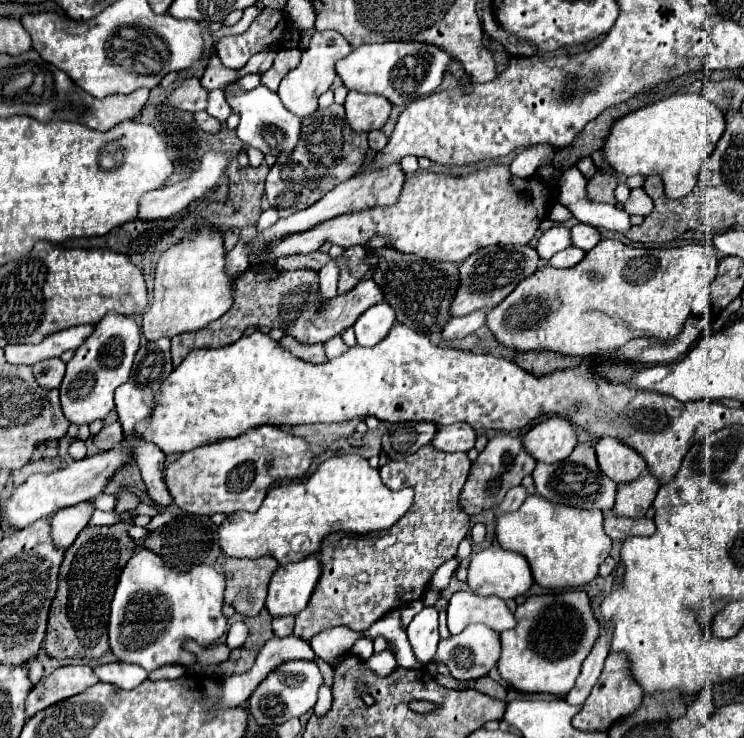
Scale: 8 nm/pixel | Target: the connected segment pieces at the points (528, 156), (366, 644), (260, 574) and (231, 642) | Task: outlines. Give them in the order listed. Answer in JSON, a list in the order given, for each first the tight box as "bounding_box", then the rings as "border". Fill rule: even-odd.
[{"bounding_box":[511,146,553,178],"border":[[[533,146],[527,148],[525,152],[517,154],[517,158],[511,164],[511,174],[517,178],[531,178],[535,174],[535,170],[539,168],[541,160],[549,158],[553,154],[551,146]]]},{"bounding_box":[351,637,374,660],"border":[[[360,637],[352,646],[351,652],[358,655],[362,660],[367,660],[374,653],[373,640]]]},{"bounding_box":[213,556,279,616],"border":[[[219,556],[213,566],[227,580],[225,604],[233,606],[241,616],[257,616],[265,606],[267,586],[279,562],[271,556],[257,560]]]},{"bounding_box":[225,620,247,650],"border":[[[239,620],[239,622],[231,624],[231,628],[229,628],[229,632],[227,632],[225,644],[227,644],[229,650],[237,650],[237,648],[243,646],[245,638],[247,638],[247,626],[245,626],[243,620]]]}]

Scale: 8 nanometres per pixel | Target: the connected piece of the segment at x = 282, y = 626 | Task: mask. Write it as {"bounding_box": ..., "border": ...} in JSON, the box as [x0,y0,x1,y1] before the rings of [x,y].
{"bounding_box":[273,616,295,638],"border":[[[283,616],[283,618],[275,618],[273,620],[273,632],[275,632],[277,638],[291,636],[293,634],[293,626],[295,626],[295,618],[293,616]]]}

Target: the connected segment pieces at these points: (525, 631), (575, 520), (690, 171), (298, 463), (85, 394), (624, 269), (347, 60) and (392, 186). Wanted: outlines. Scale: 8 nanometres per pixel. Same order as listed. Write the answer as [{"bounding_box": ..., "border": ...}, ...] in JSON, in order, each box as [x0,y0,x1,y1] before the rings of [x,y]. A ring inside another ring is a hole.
[{"bounding_box":[497,590,599,696],"border":[[[567,590],[561,594],[529,596],[521,606],[517,606],[515,620],[517,620],[517,626],[511,630],[505,630],[501,634],[503,652],[501,652],[501,658],[497,664],[501,678],[507,680],[519,692],[529,692],[529,694],[547,692],[547,694],[565,696],[575,686],[581,662],[591,652],[591,648],[595,644],[595,636],[599,634],[599,622],[593,616],[587,594],[581,590]]]},{"bounding_box":[495,494,611,588],"border":[[[539,494],[527,496],[517,512],[501,516],[495,528],[499,546],[523,554],[529,560],[535,582],[543,588],[575,588],[589,584],[611,552],[611,538],[603,532],[601,510],[553,504]]]},{"bounding_box":[603,94,725,198],"border":[[[673,94],[665,100],[643,106],[615,120],[603,144],[603,158],[617,174],[625,174],[625,176],[657,174],[663,180],[667,198],[683,198],[693,190],[699,168],[715,150],[715,144],[723,134],[723,130],[725,130],[725,114],[717,110],[711,102],[707,102],[701,94]]]},{"bounding_box":[165,426,313,516],"border":[[[259,426],[253,428],[251,432],[245,432],[243,436],[231,438],[231,440],[219,440],[215,444],[209,446],[199,446],[191,452],[181,454],[171,466],[167,466],[165,470],[165,482],[167,488],[175,500],[175,504],[189,514],[199,514],[199,516],[213,516],[217,512],[221,514],[233,514],[233,512],[257,512],[267,490],[283,480],[283,478],[299,478],[307,472],[309,464],[313,460],[311,450],[307,448],[307,442],[299,440],[297,436],[291,436],[287,430],[283,428],[275,428],[275,426]]]},{"bounding_box":[59,312,141,424],"border":[[[107,312],[103,320],[95,326],[93,334],[75,350],[73,358],[67,362],[67,374],[59,386],[63,414],[71,424],[91,424],[103,420],[113,406],[113,392],[119,388],[131,372],[133,358],[139,350],[141,330],[133,318]]]},{"bounding_box":[487,240,717,356],"border":[[[601,240],[585,258],[573,268],[555,270],[553,266],[537,268],[537,272],[523,282],[487,314],[487,326],[493,336],[507,348],[515,350],[553,350],[571,356],[601,356],[609,350],[621,348],[633,338],[651,336],[669,340],[683,330],[691,314],[691,304],[697,292],[711,284],[717,274],[715,252],[701,244],[687,244],[681,248],[631,248],[619,240]]]},{"bounding_box":[335,42,451,106],"border":[[[383,42],[363,44],[335,64],[347,90],[385,96],[391,104],[405,106],[415,98],[423,98],[441,84],[451,58],[441,48],[419,42]]]},{"bounding_box":[249,164,405,264],"border":[[[392,164],[387,166],[387,168],[383,168],[383,170],[371,170],[371,172],[359,172],[359,174],[355,174],[351,180],[347,180],[347,182],[339,184],[337,188],[333,188],[331,192],[327,192],[319,202],[315,202],[307,210],[301,210],[295,216],[281,218],[275,226],[271,226],[271,230],[257,234],[251,240],[251,244],[249,244],[249,260],[255,264],[257,256],[263,254],[263,248],[267,246],[269,240],[285,236],[285,234],[291,234],[291,232],[301,232],[301,228],[313,228],[313,224],[319,224],[319,220],[331,220],[331,218],[341,216],[341,214],[359,212],[359,210],[375,208],[375,206],[381,206],[381,208],[393,206],[397,202],[397,198],[399,198],[399,192],[402,190],[404,181],[405,175],[401,170],[400,164]],[[255,248],[259,250],[259,254],[255,254]]]}]

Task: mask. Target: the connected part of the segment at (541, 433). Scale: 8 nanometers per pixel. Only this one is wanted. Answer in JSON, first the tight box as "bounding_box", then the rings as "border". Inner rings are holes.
{"bounding_box":[523,418,577,464],"border":[[[547,418],[523,436],[523,448],[535,462],[555,464],[565,460],[577,444],[575,428],[563,418]]]}

